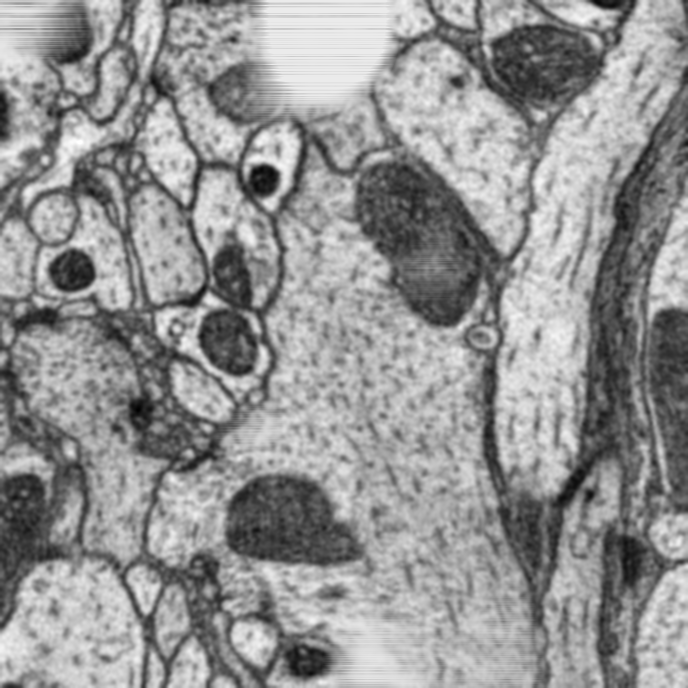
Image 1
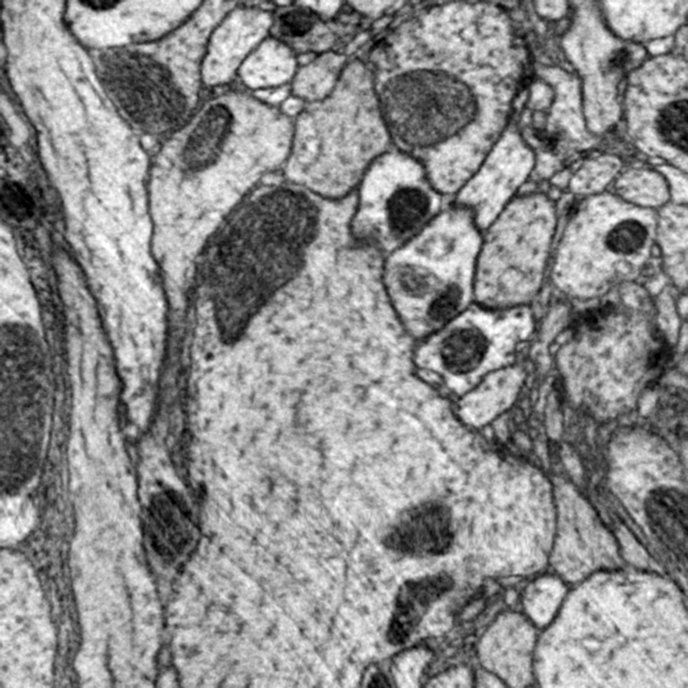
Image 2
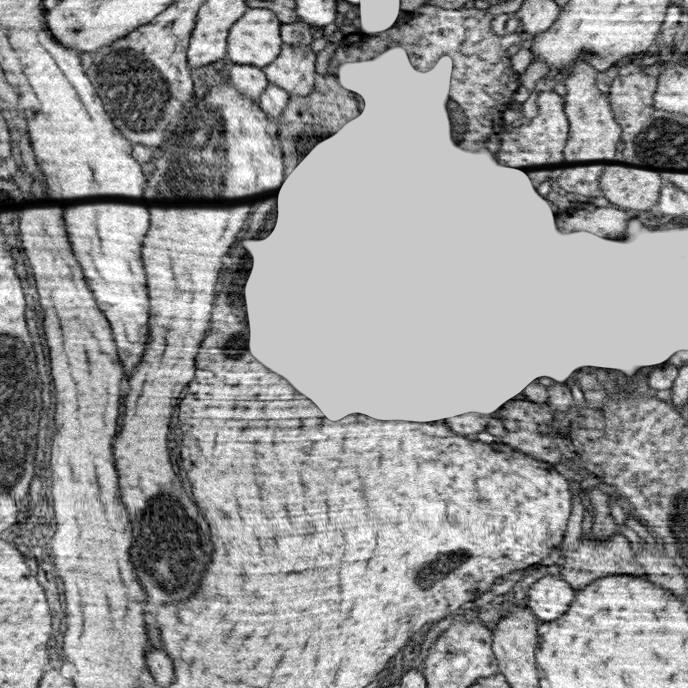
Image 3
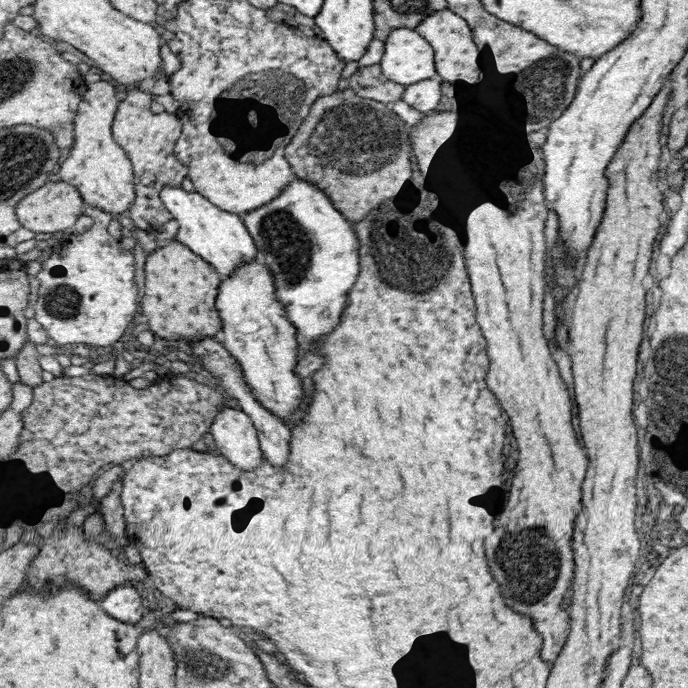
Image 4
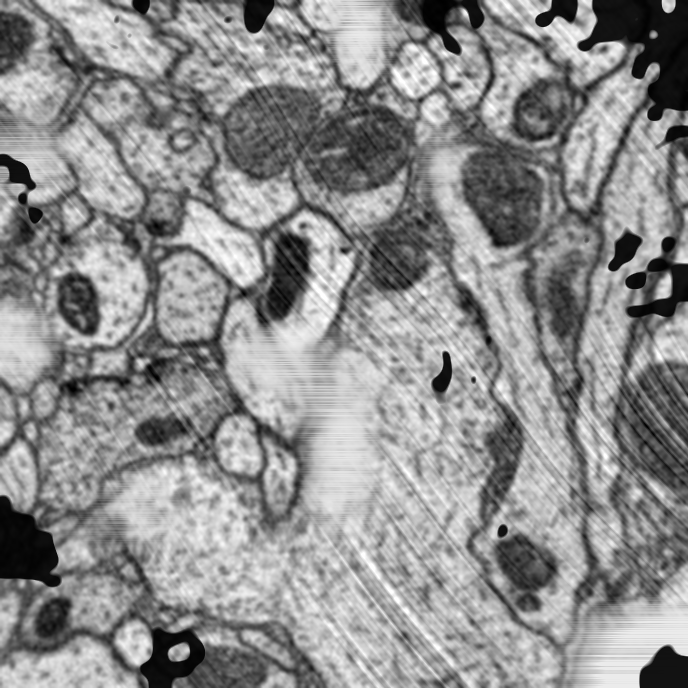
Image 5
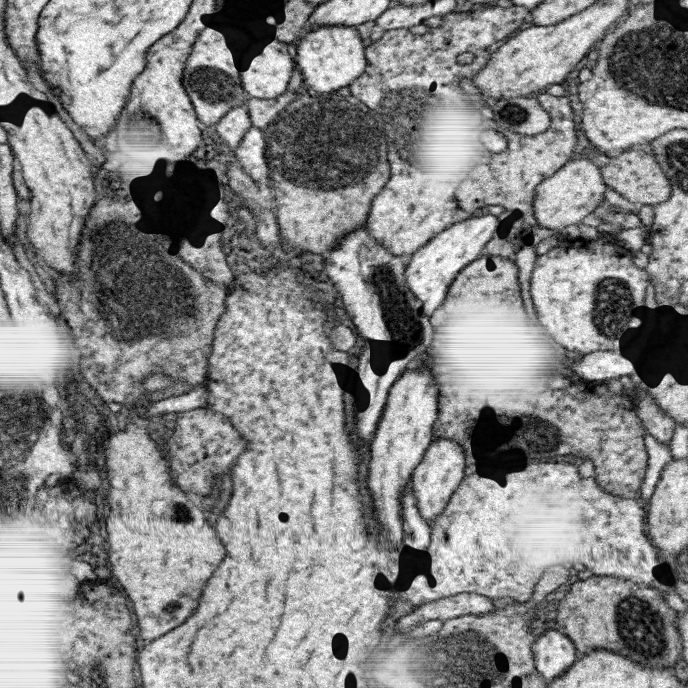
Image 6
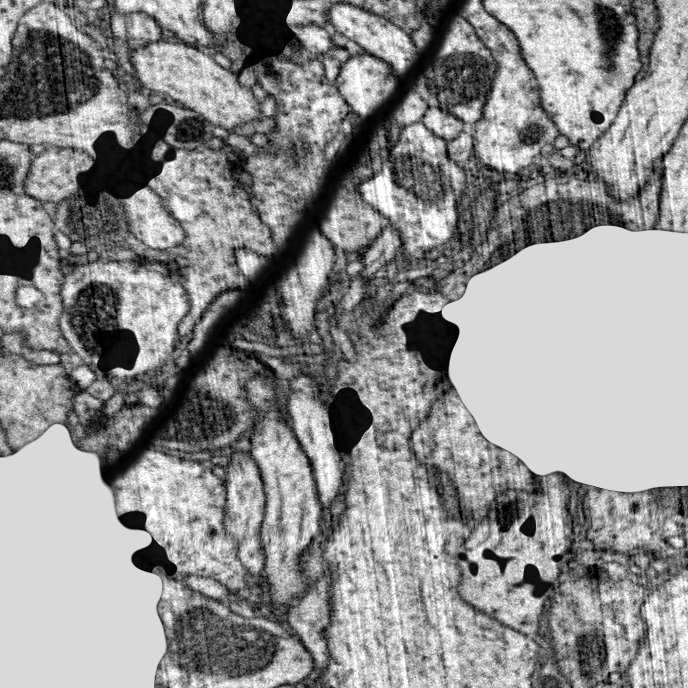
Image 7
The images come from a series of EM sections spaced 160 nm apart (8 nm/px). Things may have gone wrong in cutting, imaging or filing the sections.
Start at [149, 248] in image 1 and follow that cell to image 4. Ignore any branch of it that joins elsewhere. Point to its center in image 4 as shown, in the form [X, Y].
[180, 287]

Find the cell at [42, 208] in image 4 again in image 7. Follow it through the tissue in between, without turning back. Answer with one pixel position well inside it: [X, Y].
[59, 173]

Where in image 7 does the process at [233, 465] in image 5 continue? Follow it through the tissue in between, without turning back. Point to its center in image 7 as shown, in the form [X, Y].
[244, 510]

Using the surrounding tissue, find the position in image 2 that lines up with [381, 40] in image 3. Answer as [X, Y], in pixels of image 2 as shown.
[396, 42]

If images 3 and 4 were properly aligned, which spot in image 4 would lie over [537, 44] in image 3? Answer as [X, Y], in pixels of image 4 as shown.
[143, 36]

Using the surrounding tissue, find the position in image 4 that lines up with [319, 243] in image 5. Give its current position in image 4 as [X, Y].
[324, 239]

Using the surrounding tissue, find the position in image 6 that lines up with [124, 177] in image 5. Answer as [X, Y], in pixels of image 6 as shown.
[557, 181]

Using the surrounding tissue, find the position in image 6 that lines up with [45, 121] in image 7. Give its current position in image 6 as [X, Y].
[651, 114]

